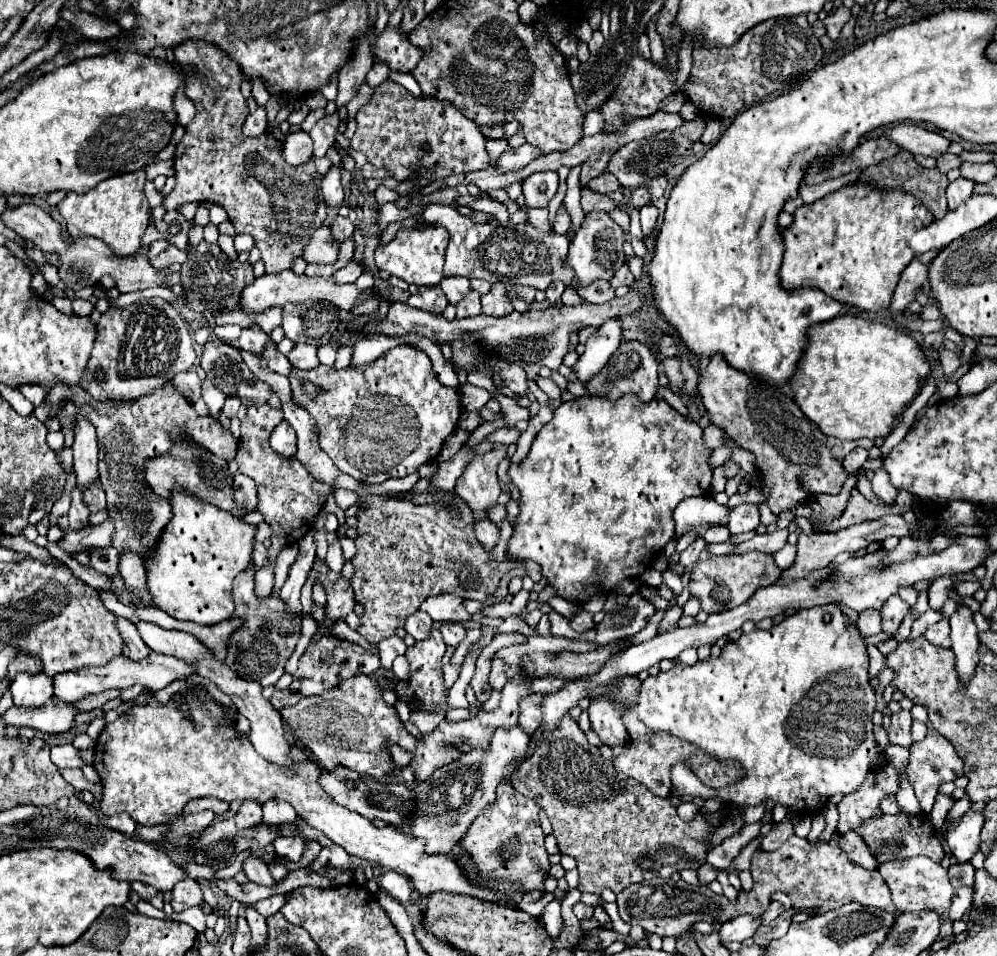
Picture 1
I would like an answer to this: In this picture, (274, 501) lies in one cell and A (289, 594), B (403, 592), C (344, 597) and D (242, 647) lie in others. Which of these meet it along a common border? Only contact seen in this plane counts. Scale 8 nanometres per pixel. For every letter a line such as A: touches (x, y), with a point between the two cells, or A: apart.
A: touches (304, 535)
B: touches (310, 474)
C: apart
D: touches (255, 587)

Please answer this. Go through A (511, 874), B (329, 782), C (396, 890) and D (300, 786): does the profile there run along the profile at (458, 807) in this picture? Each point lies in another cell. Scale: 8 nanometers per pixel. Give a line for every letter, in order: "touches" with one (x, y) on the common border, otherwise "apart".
A: touches (483, 809)
B: touches (411, 809)
C: apart
D: touches (420, 839)

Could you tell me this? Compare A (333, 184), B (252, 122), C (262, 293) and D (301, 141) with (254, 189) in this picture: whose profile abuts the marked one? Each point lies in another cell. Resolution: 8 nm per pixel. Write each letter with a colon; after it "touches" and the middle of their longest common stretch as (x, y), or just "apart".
A: touches (321, 193)
B: touches (247, 136)
C: touches (278, 272)
D: touches (290, 164)

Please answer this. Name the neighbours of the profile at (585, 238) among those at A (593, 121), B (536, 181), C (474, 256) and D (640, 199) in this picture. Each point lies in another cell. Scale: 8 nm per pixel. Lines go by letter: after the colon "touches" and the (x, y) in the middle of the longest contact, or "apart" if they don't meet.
A: apart
B: apart
C: touches (568, 266)
D: apart

